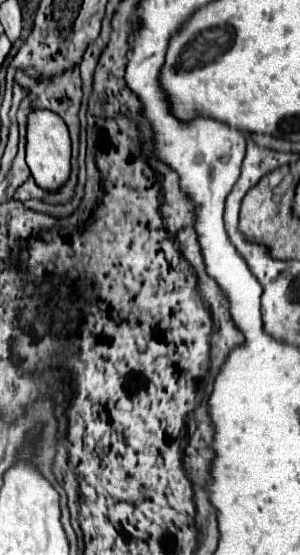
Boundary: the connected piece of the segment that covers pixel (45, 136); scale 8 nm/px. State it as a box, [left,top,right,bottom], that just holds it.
[26,110,70,190]

